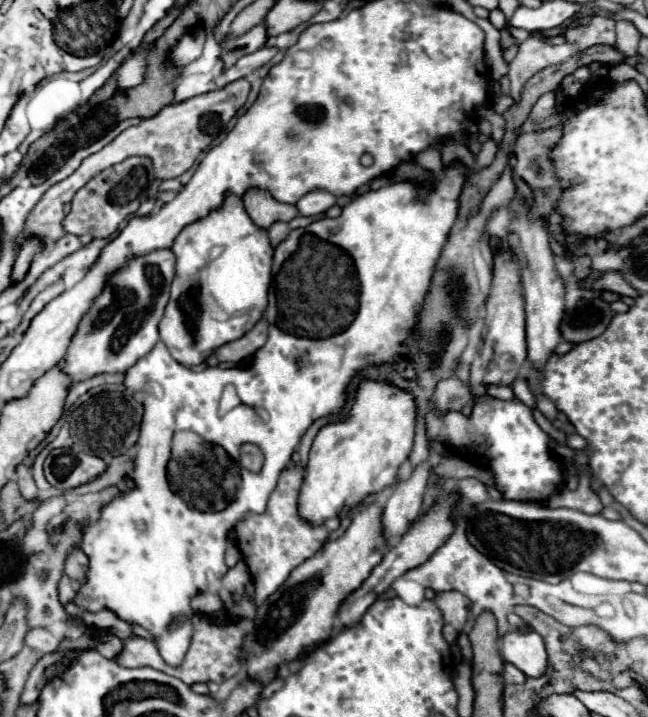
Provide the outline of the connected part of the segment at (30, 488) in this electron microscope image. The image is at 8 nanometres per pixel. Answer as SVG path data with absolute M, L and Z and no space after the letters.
M20 465L20 467L16 469L16 483L18 483L18 487L20 487L20 493L22 493L26 499L36 499L38 487L36 487L36 483L34 483L32 473L30 473L28 467Z

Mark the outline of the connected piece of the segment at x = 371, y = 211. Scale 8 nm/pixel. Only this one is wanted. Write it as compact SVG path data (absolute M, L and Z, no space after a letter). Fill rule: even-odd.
M458 167L458 169L444 169L444 173L442 173L442 175L438 175L438 177L436 177L436 185L434 185L434 187L424 187L424 185L420 185L420 187L414 187L414 185L412 185L412 183L396 183L396 185L386 185L386 187L382 187L382 189L378 189L378 191L368 191L368 193L364 193L364 195L358 195L358 197L356 197L356 199L354 199L354 201L352 201L352 203L350 203L350 205L346 205L346 207L344 207L344 209L342 209L342 215L340 215L340 217L336 217L336 219L320 219L320 221L314 221L314 223L312 223L312 225L308 225L308 227L306 227L306 229L294 229L294 231L292 231L292 233L290 233L290 235L288 235L288 237L286 237L286 239L284 239L284 241L282 241L282 243L280 243L280 245L278 245L278 247L276 247L276 253L274 253L274 261L276 261L276 263L284 263L284 259L288 259L288 257L290 257L290 255L292 255L292 253L294 253L294 251L296 251L296 249L298 249L298 241L300 241L300 237L302 237L302 235L304 235L304 233L312 233L312 235L316 235L316 237L320 237L320 239L324 239L324 241L330 241L330 243L336 243L336 245L338 245L338 247L342 247L342 249L346 249L346 251L348 251L348 253L350 253L350 255L352 255L352 259L354 259L354 265L356 265L356 269L358 269L358 279L360 279L360 299L359 299L359 305L360 305L360 307L359 307L359 308L360 308L360 309L358 309L358 315L356 315L356 321L352 321L352 325L350 325L350 327L348 327L348 329L346 329L346 331L344 331L344 333L338 333L338 335L336 335L336 337L330 337L330 339L328 339L328 341L316 341L316 353L312 353L312 349L308 349L308 345L312 345L312 341L300 341L300 337L284 337L284 331L282 331L282 329L278 329L278 325L271 325L271 324L275 324L275 323L276 323L276 319L277 319L277 317L278 317L278 310L277 310L277 304L276 304L276 294L268 294L268 307L267 307L267 309L266 309L266 311L265 311L265 313L264 313L264 316L265 316L265 318L266 318L266 320L267 320L267 321L268 321L268 323L269 323L269 325L270 325L270 327L268 327L268 341L266 341L266 345L264 345L264 347L261 347L261 348L260 348L260 349L259 349L259 350L258 350L258 351L257 351L257 352L256 352L256 353L255 353L255 354L256 354L256 363L254 363L254 364L253 364L253 365L252 365L252 367L248 367L248 369L220 369L220 367L206 367L206 369L204 369L204 371L200 371L200 373L196 373L196 371L192 371L192 369L188 369L188 367L184 367L184 365L180 365L180 363L176 363L176 361L174 361L174 359L172 359L172 355L170 355L170 353L168 353L168 349L166 349L166 345L164 345L164 343L156 343L156 347L154 347L154 349L152 349L152 353L148 353L148 357L142 357L142 359L140 359L140 361L138 361L138 363L136 363L136 365L134 365L134 367L132 367L132 369L128 369L128 375L126 375L126 381L124 381L124 383L126 383L126 385L128 385L128 387L130 387L130 389L134 389L134 391L142 391L142 389L144 389L144 385L148 385L148 383L150 383L150 381L152 381L152 383L158 383L158 385L160 385L160 387L162 387L162 391L164 391L164 393L162 393L162 397L156 397L156 395L152 395L152 393L148 393L148 395L146 395L146 397L144 397L144 401L142 401L142 405L144 405L144 417L142 417L142 425L140 425L140 437L138 437L138 443L136 443L136 445L138 445L138 453L136 453L136 455L134 455L134 471L132 471L132 481L134 481L134 485L136 485L136 487L132 487L132 489L128 489L128 491L126 491L126 493L122 493L122 495L118 495L118 497L116 497L116 499L114 499L114 501L112 501L112 503L108 503L108 505L104 505L104 507L102 507L102 509L100 509L100 517L98 517L98 519L86 519L86 523L84 523L84 525L82 525L82 531L80 531L80 533L82 533L82 535L80 535L80 549L82 549L82 551L84 551L84 553L86 553L86 557L88 557L88 561L90 561L90 563L88 563L88 571L86 571L86 579L84 579L84 585L82 585L82 587L80 587L80 591L78 591L78 593L76 593L76 597L74 597L74 603L76 603L76 605L80 605L80 607L84 607L84 609L88 609L88 611L94 611L94 613L96 613L96 611L102 611L102 609L110 609L110 611L114 611L114 613L116 613L116 615L118 615L118 617L120 617L120 619L124 619L124 621L126 621L126 623L136 623L136 625L142 625L142 627L144 627L144 629L148 629L148 631L150 631L150 633L152 633L152 635L154 635L154 637L156 637L156 639L158 639L158 641L160 641L160 639L162 639L162 641L164 641L164 637L166 637L166 663L168 663L168 665L170 665L170 667L180 667L180 663L182 663L182 661L184 661L184 655L186 655L186 651L188 651L188 647L190 647L190 641L192 641L192 631L194 631L194 629L192 629L192 625L180 625L180 627L178 627L178 629L174 629L174 631L170 631L170 629L168 629L168 625L170 625L170 621L172 621L172 619L174 619L174 617L176 617L176 615L180 615L180 613L182 613L182 615L186 615L186 617L192 617L192 615L194 615L194 611L192 611L192 607L190 607L190 601L192 601L192 599L194 599L194 597L196 597L196 595L198 595L198 593L202 593L202 591L206 591L206 589L208 589L208 573L210 573L210 571L212 571L212 573L214 573L214 575L216 575L216 577L222 577L222 575L224 575L224 573L226 573L226 571L228 571L228 567L226 567L226 563L224 563L224 553L226 553L226 537L228 537L228 531L230 531L230 529L232 529L232 527L234 527L234 525L236 525L236 523L238 523L238 521L242 521L242 519L244 519L244 517L246 517L246 515L248 515L248 513L264 513L264 509L266 509L266 501L268 501L268 497L270 497L270 493L272 493L272 491L274 491L274 487L276 487L276 481L278 481L278 477L280 477L280 473L282 473L282 471L284 471L284 469L286 469L286 465L288 465L288 461L290 461L290 457L292 457L292 453L294 453L294 451L296 451L296 447L298 447L298 445L300 445L300 439L302 439L302 435L304 435L304 433L306 433L306 431L308 431L308 427L310 427L310 425L312 425L312 423L314 423L314 421L316 421L316 419L320 419L320 417L326 417L326 415L334 415L334 413L340 413L340 411L342 411L342 409L344 409L344 403L346 403L346 389L348 389L348 385L350 385L350 383L352 383L352 377L354 377L354 375L356 375L356 373L358 373L358 371L362 371L362 369L366 369L366 367L370 367L370 365L382 365L382 363L388 363L388 365L394 365L394 367L396 367L396 371L398 371L398 373L400 373L400 375L402 375L402 377L404 377L404 379L416 379L416 369L414 369L414 365L412 365L412 363L410 363L410 361L408 361L408 359L406 359L406 353L408 353L408 347L406 347L406 345L404 345L404 341L408 341L408 337L410 337L410 335L412 335L412 331L414 331L414 327L416 327L416 323L418 323L418 317L420 317L420 311L422 311L422 305L424 305L424 297L426 297L426 293L428 293L428 289L430 289L430 277L432 277L432 269L434 269L434 263L436 263L436 259L438 259L438 257L440 257L440 251L442 251L442 245L444 245L444 241L446 241L446 237L448 237L448 231L450 231L450 227L452 227L452 225L454 225L454 221L456 221L456 209L458 209L458 193L460 193L460 189L462 189L462 185L464 185L464 171L462 171L462 167ZM256 377L260 377L260 383L256 383L256 381L252 381L252 379L256 379ZM226 385L254 385L254 387L252 387L252 389L256 389L256 395L252 395L252 397L250 397L250 403L248 403L248 405L246 405L246 407L248 407L248 411L252 411L252 413L248 413L248 411L244 411L244 409L242 409L242 407L240 407L240 411L238 411L238 413L232 413L232 411L230 411L230 413L228 413L228 415L224 415L224 417L218 417L218 403L220 403L220 397L222 397L222 391L224 391L224 387L226 387ZM258 409L264 409L264 411L266 411L266 415L262 415L262 417L260 417L260 413L256 413L256 411L258 411ZM242 443L256 443L256 445L258 445L258 447L260 447L260 449L262 449L262 451L264 451L264 457L266 457L266 461L264 461L264 467L262 467L262 471L260 471L260 473L252 473L252 471L248 471L248 470L247 470L247 469L244 469L244 468L242 468L242 465L240 465L240 459L238 459L238 453L240 453L240 445L242 445Z

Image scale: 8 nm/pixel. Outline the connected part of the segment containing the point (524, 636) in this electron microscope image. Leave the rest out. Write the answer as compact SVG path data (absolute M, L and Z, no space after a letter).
M512 629L500 641L504 661L516 665L526 677L540 677L546 669L546 649L542 637L534 629Z

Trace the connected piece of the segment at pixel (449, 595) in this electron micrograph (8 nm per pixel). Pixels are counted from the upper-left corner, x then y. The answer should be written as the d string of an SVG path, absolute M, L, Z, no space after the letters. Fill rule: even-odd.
M444 591L436 593L434 603L444 615L444 639L448 643L456 643L456 637L462 631L470 613L468 597L464 597L460 591Z

